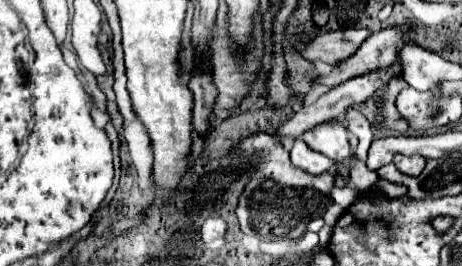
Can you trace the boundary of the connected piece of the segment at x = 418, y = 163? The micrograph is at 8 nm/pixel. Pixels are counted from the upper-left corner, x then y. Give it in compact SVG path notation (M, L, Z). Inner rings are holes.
M395 154L393 162L403 174L409 174L409 176L419 176L427 164L423 156L401 156L401 154Z

